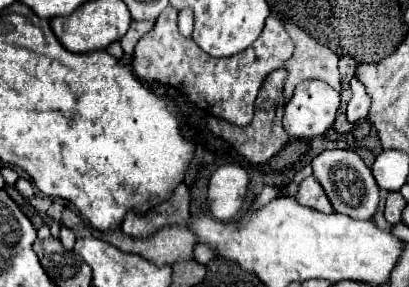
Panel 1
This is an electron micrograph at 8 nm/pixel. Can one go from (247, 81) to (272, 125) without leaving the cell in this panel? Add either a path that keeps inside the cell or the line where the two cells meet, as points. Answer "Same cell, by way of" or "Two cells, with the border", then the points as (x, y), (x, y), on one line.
Two cells, with the border (209, 116), (227, 120), (236, 126), (248, 125), (252, 121), (254, 104), (266, 78), (272, 72), (278, 70), (278, 68), (285, 67)

